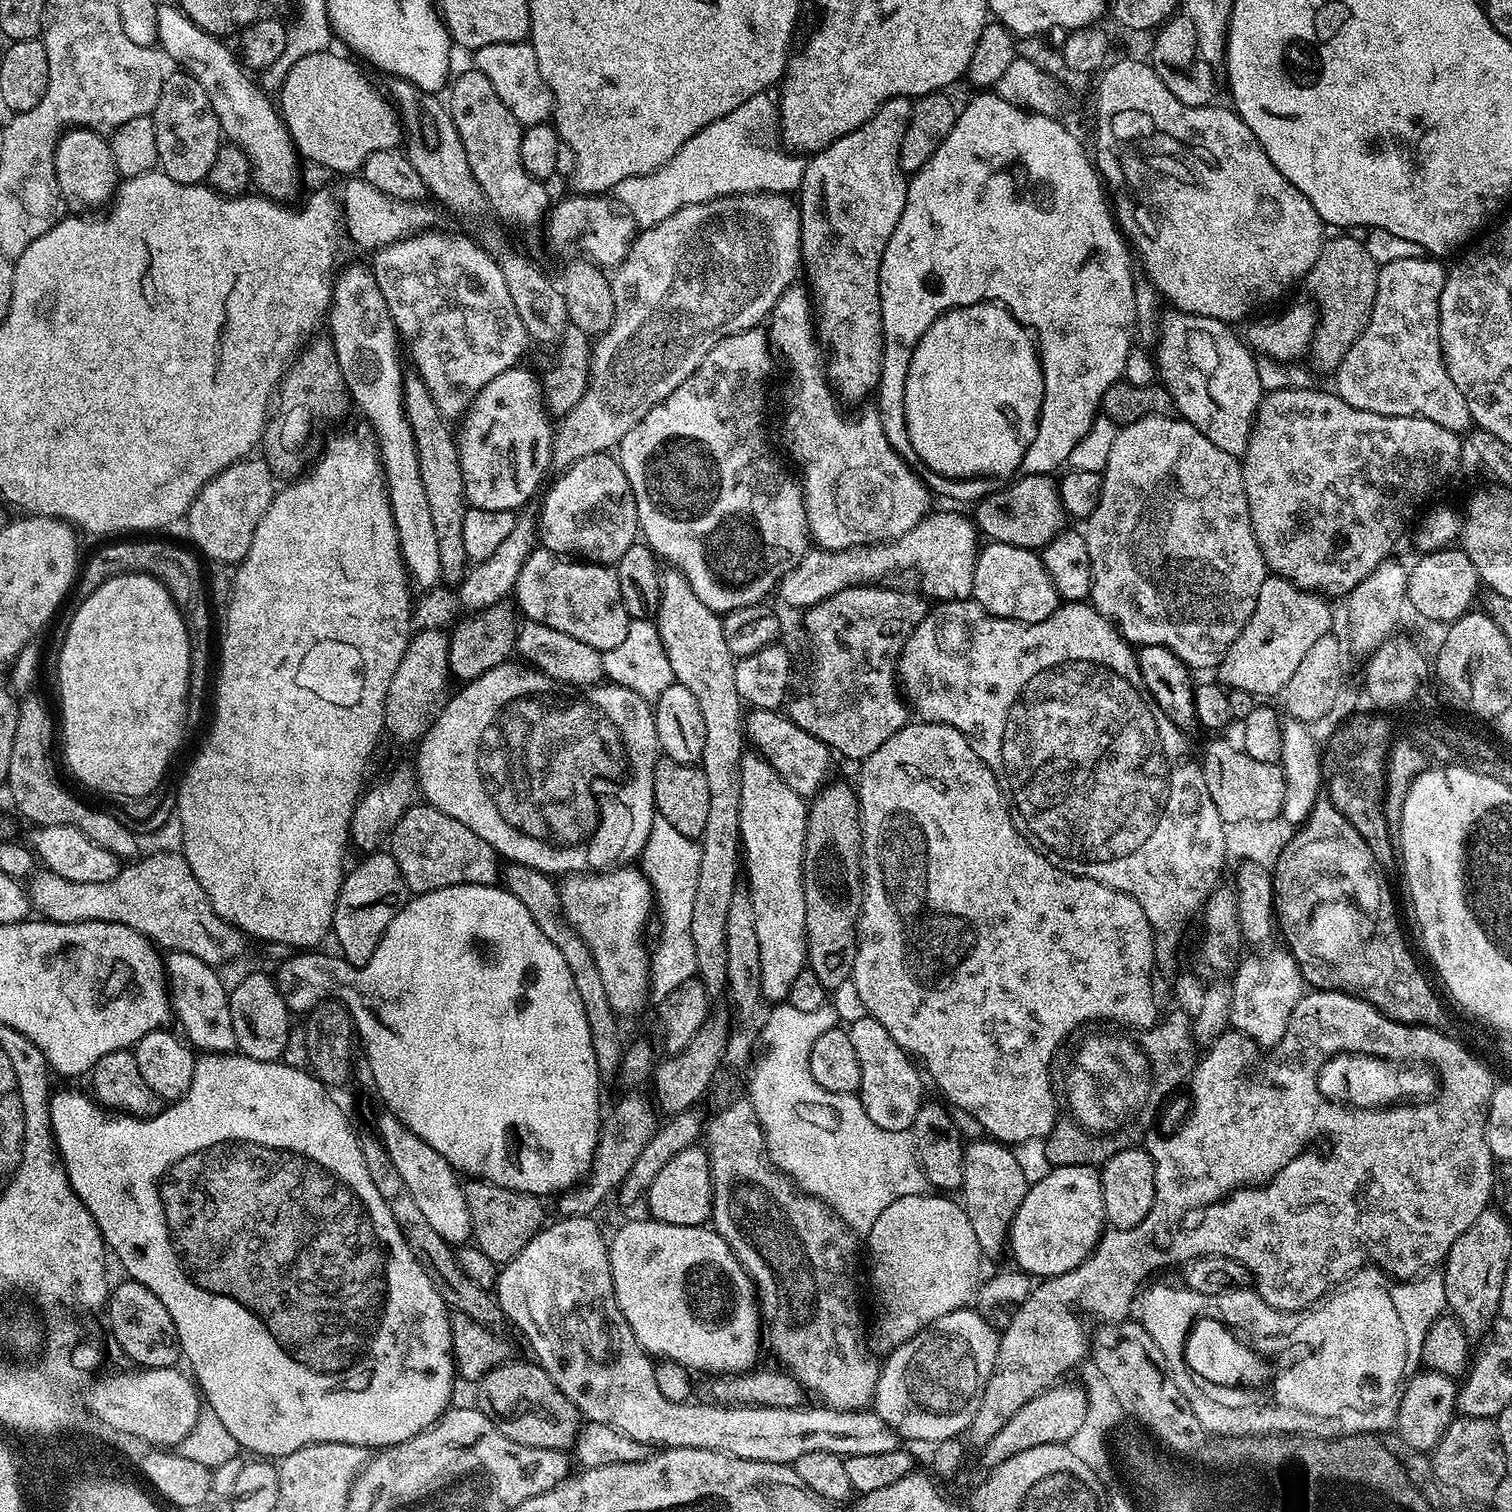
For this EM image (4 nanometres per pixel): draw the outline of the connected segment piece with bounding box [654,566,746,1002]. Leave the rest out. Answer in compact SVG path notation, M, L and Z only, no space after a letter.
M668 566L660 574L660 601L654 617L657 634L665 648L669 659L672 679L675 683L686 686L690 694L698 701L702 710L702 722L706 722L706 746L702 746L702 754L698 767L704 771L706 787L710 793L710 811L706 813L706 830L698 838L702 866L698 870L698 886L694 890L694 906L690 914L690 938L694 946L696 959L696 976L706 986L709 1001L725 995L728 979L726 978L726 917L730 911L730 898L734 898L734 890L738 883L738 873L742 868L742 849L740 846L740 763L746 751L746 716L742 709L742 701L738 694L738 686L734 686L734 670L737 657L732 655L730 646L726 646L724 621L721 613L710 610L706 602L698 599L698 594L690 590L690 582L677 568Z

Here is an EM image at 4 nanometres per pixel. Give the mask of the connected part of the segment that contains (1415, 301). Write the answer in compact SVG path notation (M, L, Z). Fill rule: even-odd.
M1416 257L1402 258L1401 261L1379 265L1378 290L1374 298L1374 310L1370 314L1370 322L1366 326L1366 330L1362 330L1362 334L1354 342L1354 346L1350 346L1350 350L1346 350L1346 358L1342 358L1342 362L1336 368L1334 373L1334 379L1336 379L1334 391L1336 395L1342 398L1342 402L1346 402L1358 410L1370 410L1370 414L1430 418L1430 422L1438 422L1438 426L1446 426L1446 430L1464 434L1464 431L1467 433L1473 427L1472 415L1466 404L1466 398L1458 392L1458 386L1454 386L1454 382L1446 370L1444 355L1442 354L1442 342L1440 341L1440 299L1442 298L1442 286L1444 285L1444 277L1446 275L1446 268L1443 268L1440 264L1443 263L1436 258Z

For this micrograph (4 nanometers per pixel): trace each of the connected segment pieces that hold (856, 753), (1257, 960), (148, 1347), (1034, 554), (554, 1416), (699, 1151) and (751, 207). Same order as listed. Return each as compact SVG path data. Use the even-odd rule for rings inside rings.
M884 582L855 584L846 590L838 590L830 598L818 602L813 608L809 608L803 613L804 632L808 635L809 646L812 647L812 669L808 672L808 681L805 682L804 689L796 697L793 695L787 701L786 715L795 724L802 726L802 730L806 730L806 734L814 734L814 738L818 738L823 744L827 744L833 753L841 752L842 755L856 760L855 762L863 762L870 754L874 754L874 750L878 750L878 746L882 746L882 742L886 742L891 736L898 734L898 730L902 730L910 720L910 716L908 716L909 705L906 703L905 697L902 695L901 685L898 683L898 665L900 655L910 638L910 634L928 615L930 604L919 591L907 592L904 588L887 588L888 586Z
M1272 952L1265 960L1260 954L1248 955L1252 956L1246 957L1244 961L1241 959L1235 965L1236 977L1231 977L1230 980L1232 1001L1228 1018L1235 1031L1249 1036L1261 1049L1271 1050L1276 1047L1282 1034L1286 1034L1290 1014L1294 1014L1294 1006L1298 1006L1306 991L1306 985L1291 952Z
M121 1279L120 1285L113 1287L108 1294L106 1313L108 1328L116 1339L116 1344L133 1360L133 1365L145 1368L174 1368L181 1363L180 1339L170 1318L170 1310L162 1306L158 1294L146 1290L136 1280Z
M995 542L985 545L976 554L971 599L998 618L1017 620L1023 624L1050 618L1062 601L1054 590L1054 582L1050 582L1050 574L1046 574L1046 566L1040 561L1039 551Z
M504 1361L477 1381L476 1406L502 1430L511 1441L538 1449L569 1449L576 1440L582 1422L579 1409L554 1384L549 1374L536 1362Z
M699 1143L686 1146L686 1150L678 1150L678 1154L674 1154L674 1158L662 1166L658 1178L650 1182L646 1204L647 1200L647 1215L651 1219L678 1226L707 1225L712 1214L712 1179L707 1151Z
M751 192L750 194L742 194L741 196L723 196L717 200L708 200L704 204L691 204L686 206L682 210L678 210L674 214L670 214L670 218L666 218L662 222L658 222L658 226L653 228L643 229L637 235L636 239L632 241L632 248L626 254L626 258L619 264L616 269L611 273L610 283L612 285L612 293L614 294L614 318L610 322L610 326L603 332L602 335L595 337L592 344L592 356L588 360L588 377L587 384L584 387L584 393L578 402L569 410L569 412L562 417L562 419L555 425L554 435L552 438L552 464L557 469L563 470L568 468L578 460L578 458L584 458L595 452L608 452L615 449L619 445L622 438L626 438L626 434L630 434L630 430L634 430L634 426L638 426L638 422L642 422L642 418L646 418L646 414L658 403L666 399L674 390L678 390L678 386L682 386L682 382L686 382L686 378L690 378L690 374L694 374L694 370L698 370L698 366L702 362L702 358L706 354L710 354L710 350L718 342L722 342L722 338L726 338L730 334L735 332L741 332L747 328L754 328L763 325L767 321L772 307L776 304L778 298L788 287L791 287L793 282L797 279L797 272L801 269L802 261L800 259L800 210L797 201L788 194L774 194L773 192Z

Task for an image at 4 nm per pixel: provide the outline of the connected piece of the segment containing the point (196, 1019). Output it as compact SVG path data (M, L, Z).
M167 953L166 975L175 1023L180 1023L179 1031L182 1033L183 1039L193 1049L204 1054L237 1051L234 1022L230 1022L229 989L226 984L224 988L220 976L216 972L219 971L213 965L202 962L202 958L194 958L194 954Z

